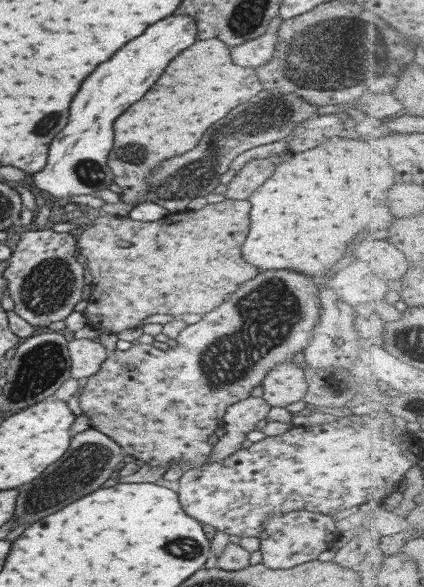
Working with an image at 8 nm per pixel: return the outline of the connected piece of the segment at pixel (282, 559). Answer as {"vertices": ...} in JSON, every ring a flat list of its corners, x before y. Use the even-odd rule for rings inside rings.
{"vertices":[[294,510,286,514,276,514,270,516,271,520,263,525,263,532,260,540,260,554,262,555,262,565,266,568,288,569,296,564,314,560,320,552,328,550,328,544,338,538,335,532,335,524,338,517,330,517,322,513,308,512,304,510]]}

